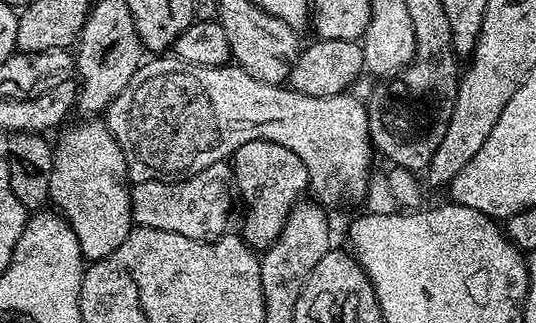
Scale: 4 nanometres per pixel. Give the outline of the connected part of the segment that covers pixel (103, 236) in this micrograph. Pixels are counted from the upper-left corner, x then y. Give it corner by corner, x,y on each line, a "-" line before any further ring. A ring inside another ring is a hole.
85,120
82,126
68,126
56,135
57,142
55,138
49,201
75,232
82,258
97,262
111,256
135,229
127,160
104,121

